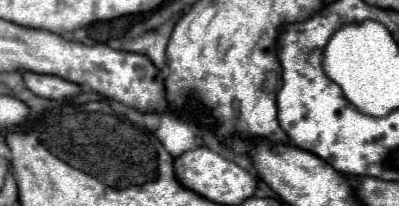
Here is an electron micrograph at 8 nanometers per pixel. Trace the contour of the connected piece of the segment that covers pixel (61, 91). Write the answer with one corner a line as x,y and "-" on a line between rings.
25,73
25,85
29,91
33,91
37,97
45,99
69,99
81,93
81,87
77,83
65,81
55,75
39,75
39,73

